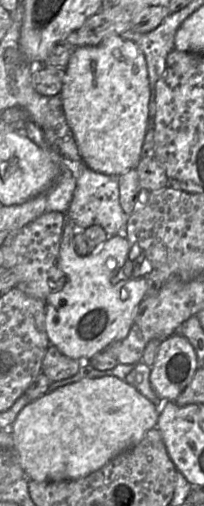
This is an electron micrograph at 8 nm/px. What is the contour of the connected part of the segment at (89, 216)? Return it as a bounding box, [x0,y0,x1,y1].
[65,165,129,237]

